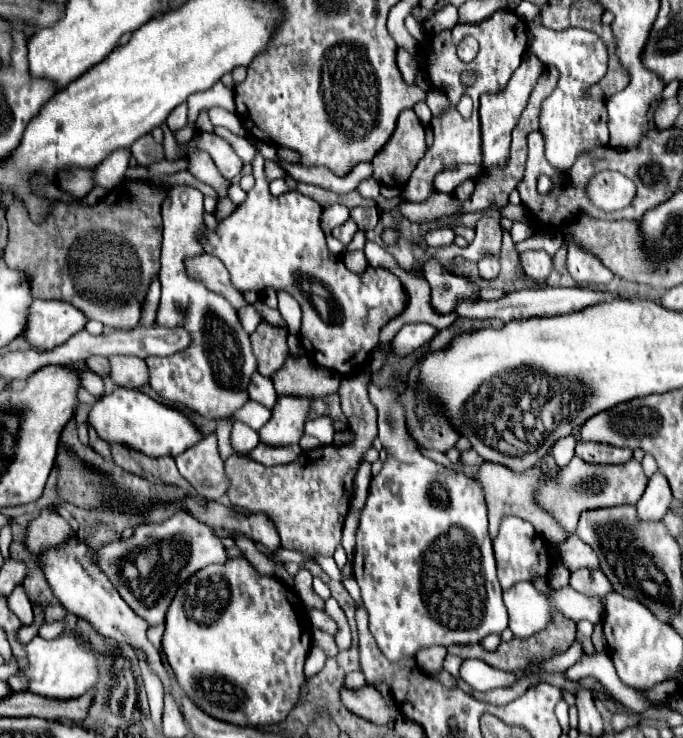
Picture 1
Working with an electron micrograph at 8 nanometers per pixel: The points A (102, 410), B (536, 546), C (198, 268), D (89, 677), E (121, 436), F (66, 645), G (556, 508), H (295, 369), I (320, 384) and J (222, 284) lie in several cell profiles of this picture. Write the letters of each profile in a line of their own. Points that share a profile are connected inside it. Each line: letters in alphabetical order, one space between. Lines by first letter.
A E
B
C J
D F
G
H I

